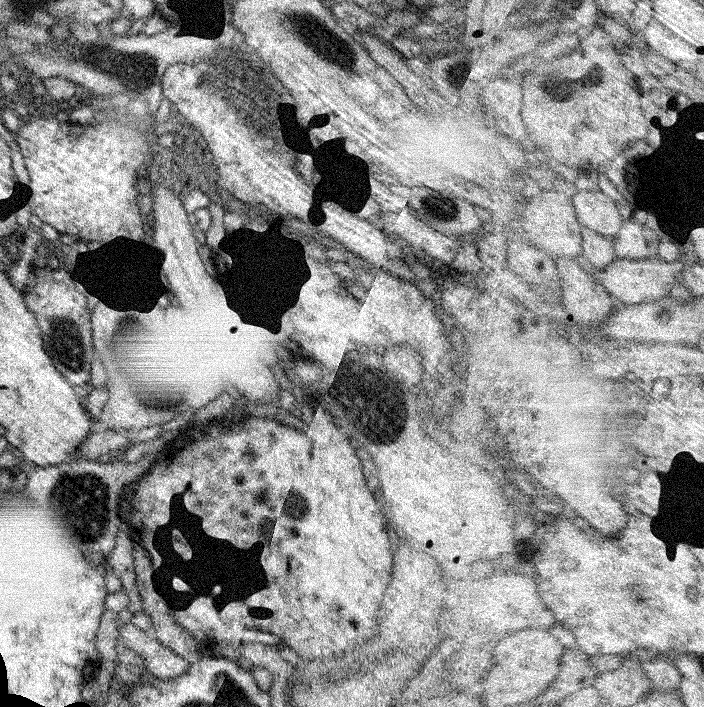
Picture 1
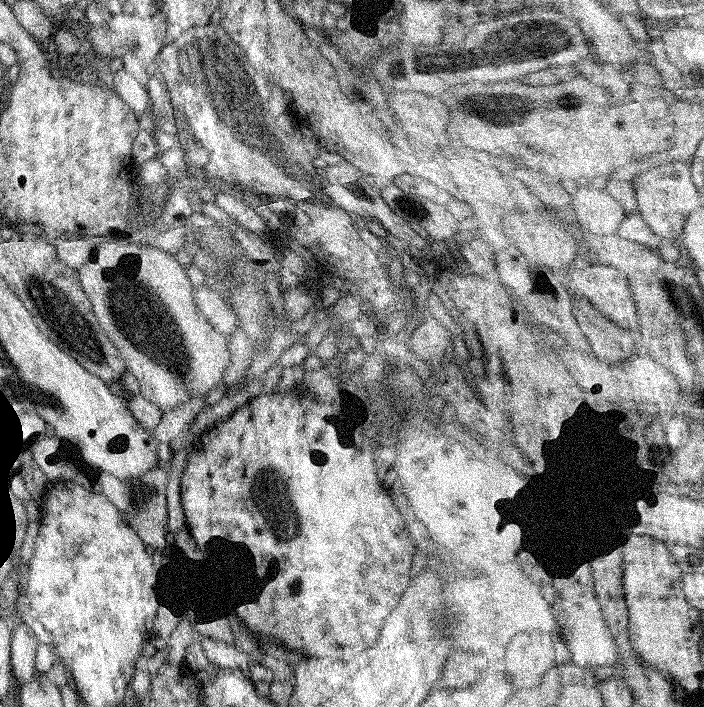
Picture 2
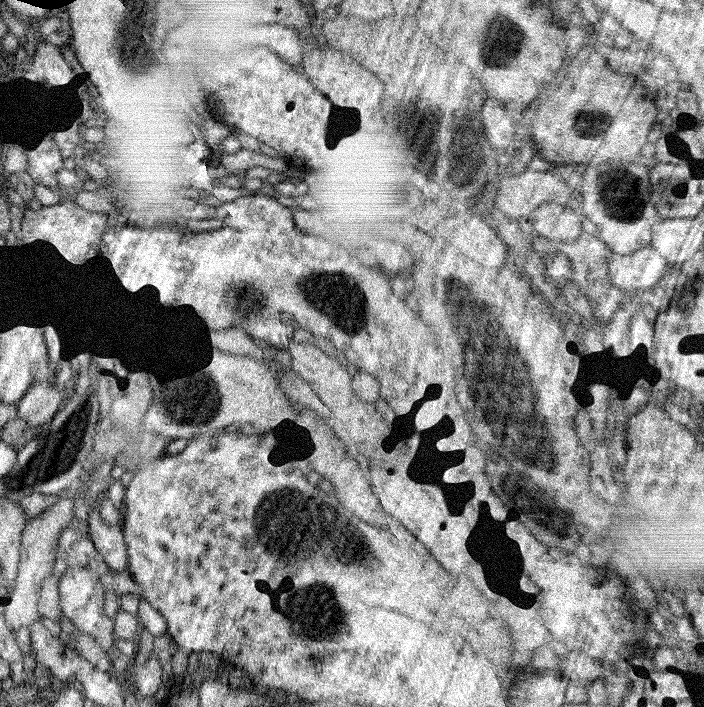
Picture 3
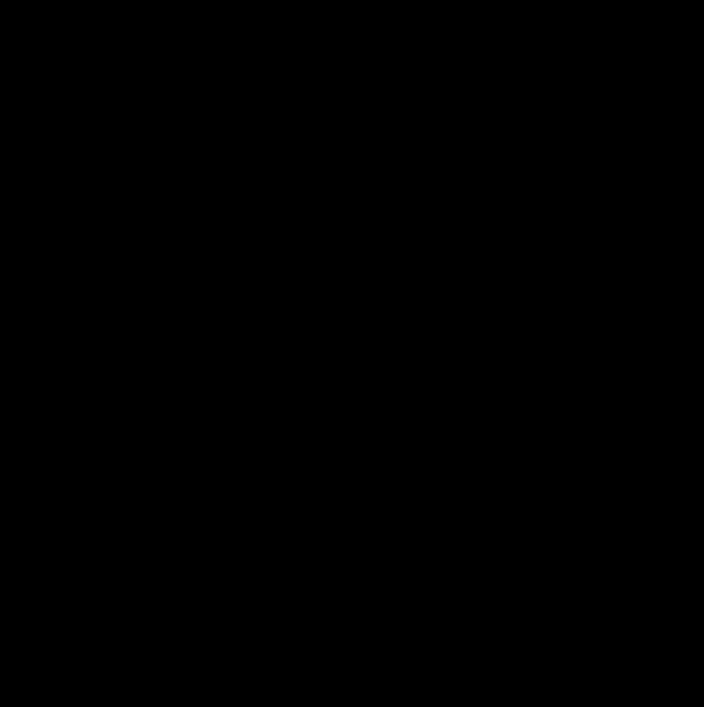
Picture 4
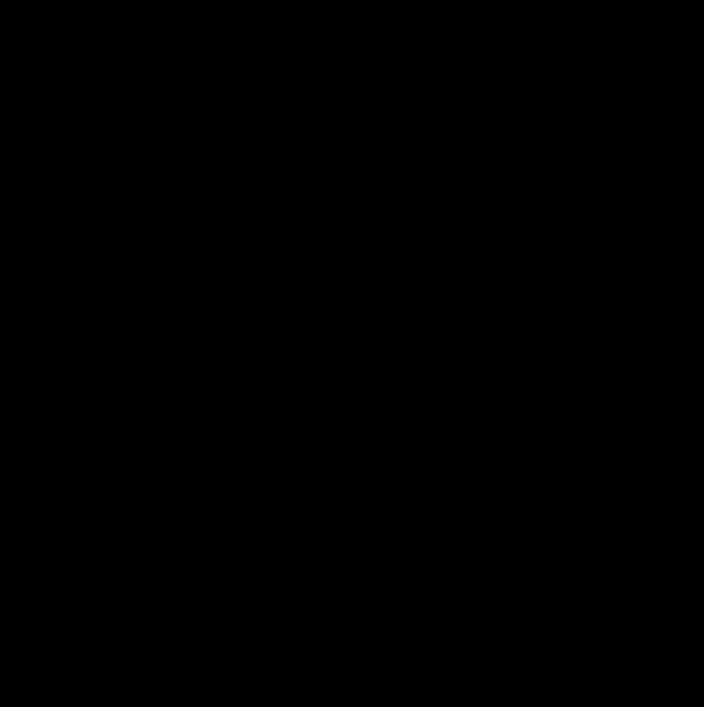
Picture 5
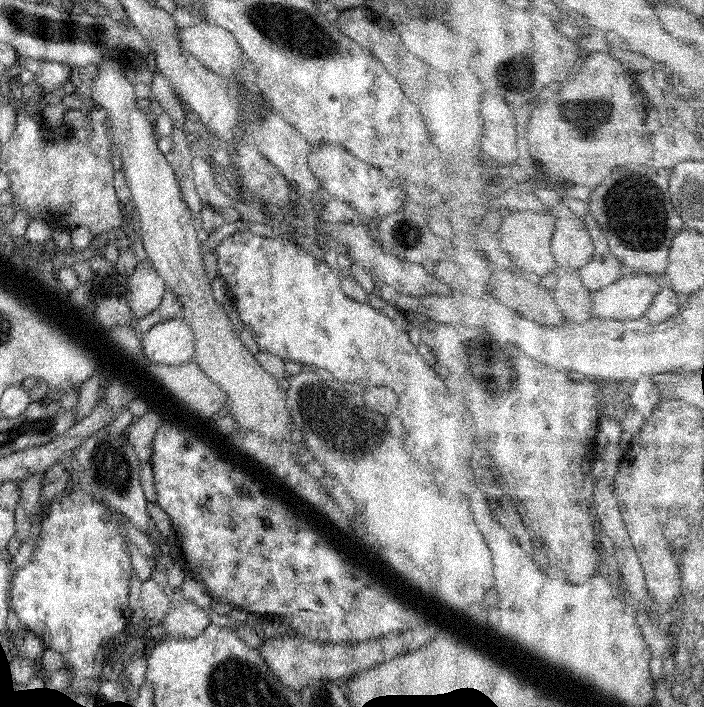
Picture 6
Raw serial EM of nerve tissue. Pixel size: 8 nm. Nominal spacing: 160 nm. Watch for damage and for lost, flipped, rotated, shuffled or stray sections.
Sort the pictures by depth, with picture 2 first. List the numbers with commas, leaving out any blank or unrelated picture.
2, 1, 6, 3

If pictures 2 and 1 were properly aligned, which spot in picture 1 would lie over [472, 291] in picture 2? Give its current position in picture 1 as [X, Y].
[472, 292]

